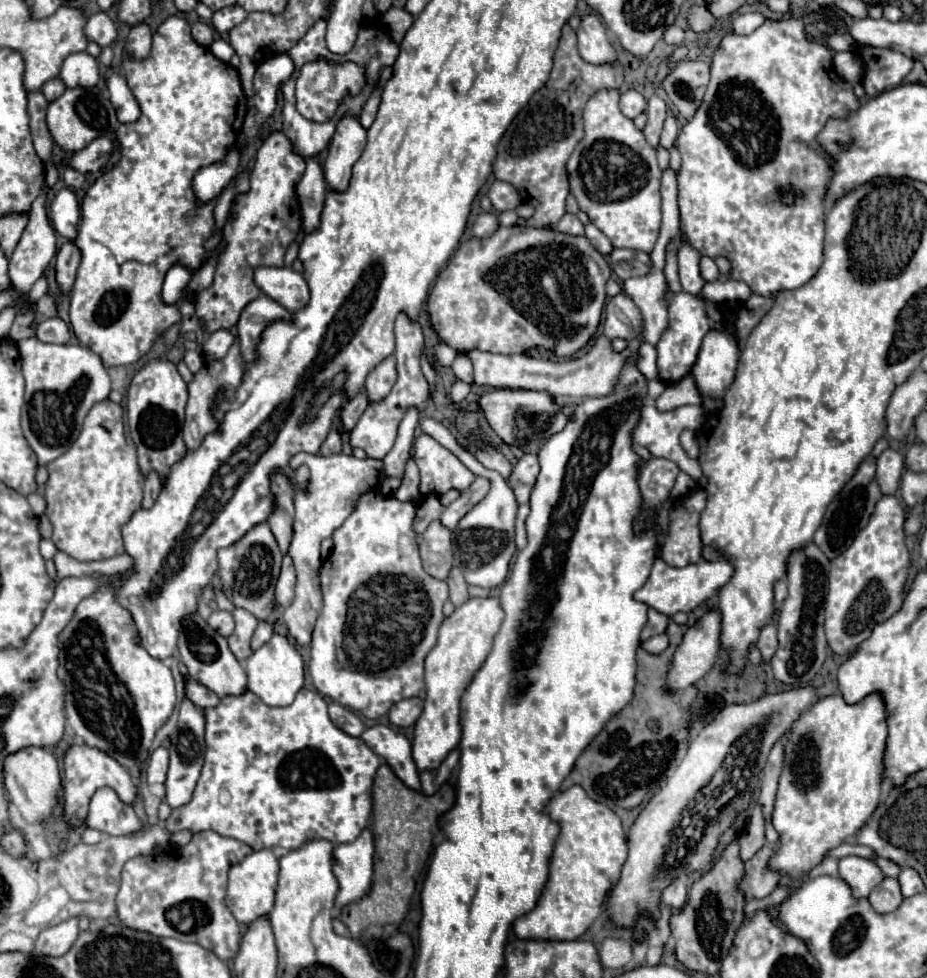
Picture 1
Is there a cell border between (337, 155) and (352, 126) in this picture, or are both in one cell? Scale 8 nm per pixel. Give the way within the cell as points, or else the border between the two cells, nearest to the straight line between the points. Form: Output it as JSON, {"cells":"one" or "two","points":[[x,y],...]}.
{"cells":"one","points":[[347,144]]}

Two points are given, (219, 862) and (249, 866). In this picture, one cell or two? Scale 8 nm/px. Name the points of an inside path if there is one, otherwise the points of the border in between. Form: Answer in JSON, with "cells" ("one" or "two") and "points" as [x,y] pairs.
{"cells":"two","points":[[243,927],[239,924],[238,920],[235,920],[234,914],[226,905],[228,871],[231,865],[242,861],[253,850]]}

